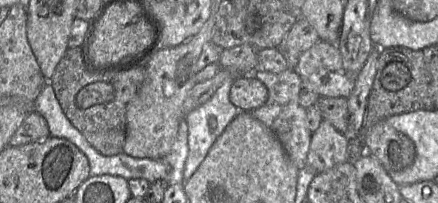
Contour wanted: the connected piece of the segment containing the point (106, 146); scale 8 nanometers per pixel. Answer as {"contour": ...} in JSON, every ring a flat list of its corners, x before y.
{"contour":[[73,47,66,50,48,82,72,125,96,151,113,156,123,152,127,105,138,93,144,78,144,66,121,72,90,73,83,65,80,48]]}

